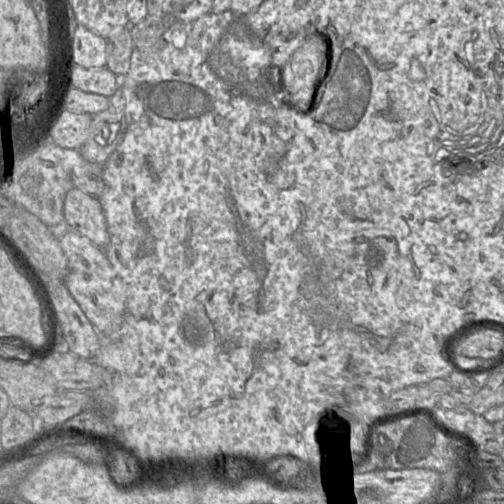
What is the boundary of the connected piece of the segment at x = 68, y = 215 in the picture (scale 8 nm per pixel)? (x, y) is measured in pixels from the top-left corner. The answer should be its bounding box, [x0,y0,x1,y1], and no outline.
[64,188,110,248]

